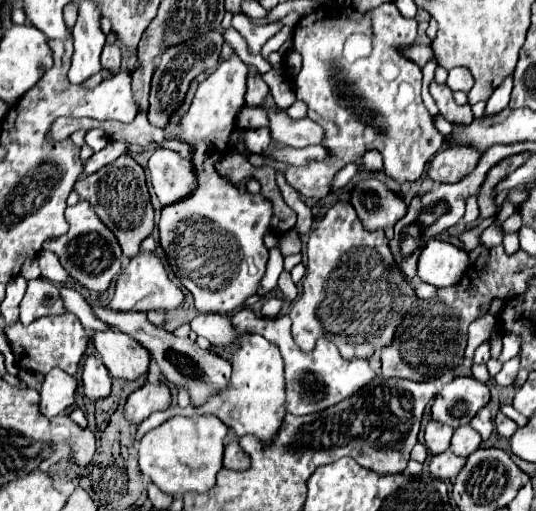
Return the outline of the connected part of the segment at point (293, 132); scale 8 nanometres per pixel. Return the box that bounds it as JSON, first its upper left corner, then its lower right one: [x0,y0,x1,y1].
[268,109,322,147]

